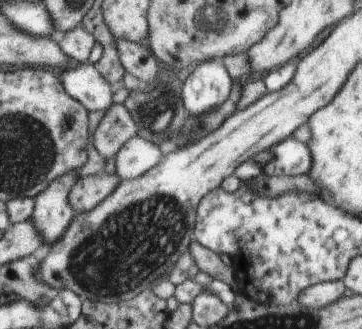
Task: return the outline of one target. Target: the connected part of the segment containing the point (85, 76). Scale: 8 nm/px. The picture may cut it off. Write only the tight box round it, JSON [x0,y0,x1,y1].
[58,63,112,112]

